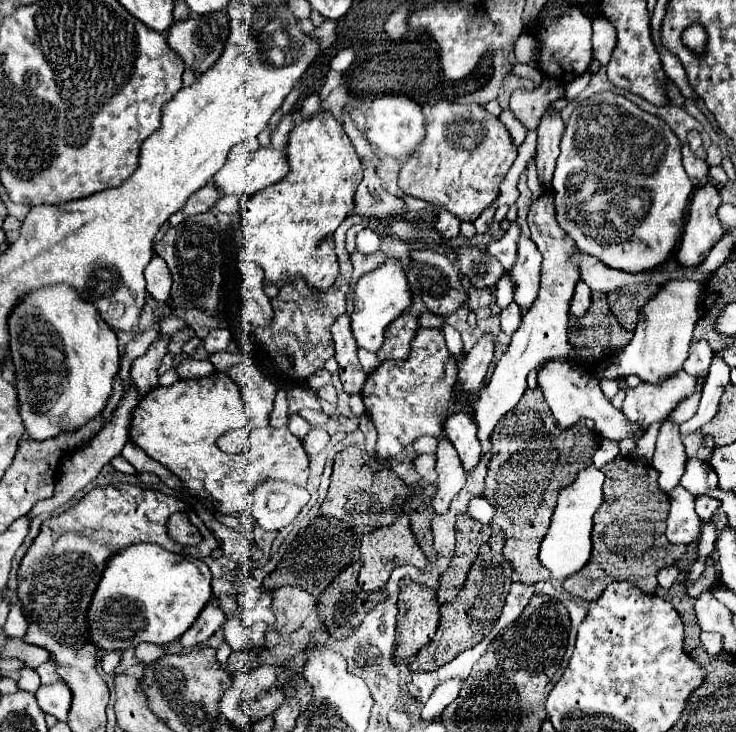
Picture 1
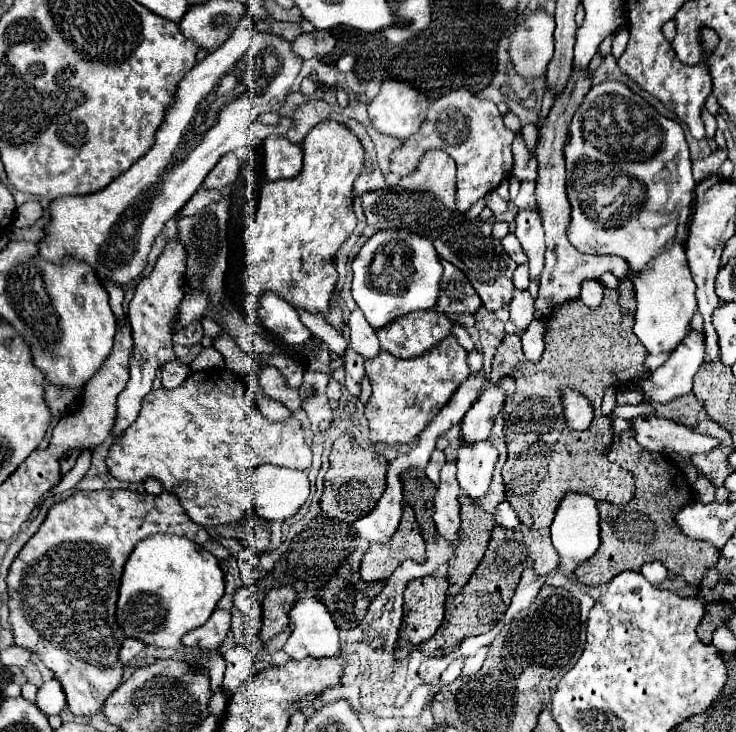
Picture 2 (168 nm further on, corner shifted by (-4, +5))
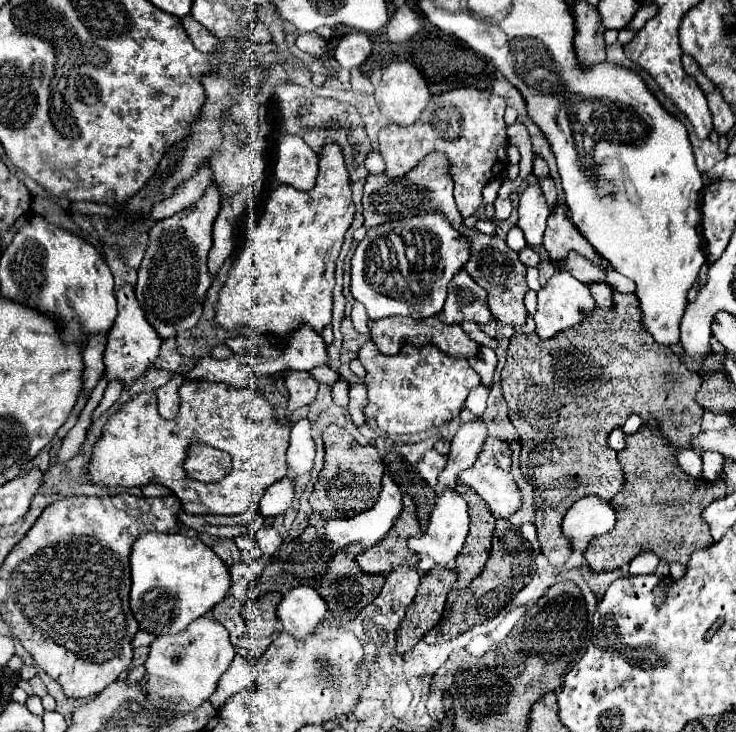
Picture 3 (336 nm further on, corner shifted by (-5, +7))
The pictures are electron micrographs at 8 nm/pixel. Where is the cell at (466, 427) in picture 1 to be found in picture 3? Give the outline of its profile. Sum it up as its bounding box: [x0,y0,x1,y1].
[461,436,523,518]

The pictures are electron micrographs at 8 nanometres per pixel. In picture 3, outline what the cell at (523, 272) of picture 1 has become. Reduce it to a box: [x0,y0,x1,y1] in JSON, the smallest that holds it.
[517,182,549,246]

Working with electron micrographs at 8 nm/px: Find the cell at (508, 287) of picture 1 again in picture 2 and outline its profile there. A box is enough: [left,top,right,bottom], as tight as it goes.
[512,264,528,290]

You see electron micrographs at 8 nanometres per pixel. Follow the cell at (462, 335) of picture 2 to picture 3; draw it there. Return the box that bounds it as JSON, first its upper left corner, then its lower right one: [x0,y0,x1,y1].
[469,346,497,388]

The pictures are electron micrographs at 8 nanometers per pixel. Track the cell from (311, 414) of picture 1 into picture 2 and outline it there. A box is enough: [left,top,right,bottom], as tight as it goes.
[258,366,302,412]

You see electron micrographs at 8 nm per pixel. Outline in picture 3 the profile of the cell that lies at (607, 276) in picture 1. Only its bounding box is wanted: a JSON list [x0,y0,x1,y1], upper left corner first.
[607,268,635,294]

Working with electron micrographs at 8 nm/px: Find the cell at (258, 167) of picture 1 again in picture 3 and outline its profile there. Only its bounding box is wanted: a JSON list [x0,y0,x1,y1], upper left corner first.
[275,134,319,192]

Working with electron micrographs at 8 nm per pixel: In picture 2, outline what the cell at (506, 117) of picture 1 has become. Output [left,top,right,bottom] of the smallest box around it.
[512,134,536,180]

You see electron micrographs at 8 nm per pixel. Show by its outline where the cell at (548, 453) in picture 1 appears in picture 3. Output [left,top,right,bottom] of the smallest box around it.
[501,294,703,566]

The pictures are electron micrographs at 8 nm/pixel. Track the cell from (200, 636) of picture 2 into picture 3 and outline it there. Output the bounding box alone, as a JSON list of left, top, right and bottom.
[141,616,235,712]

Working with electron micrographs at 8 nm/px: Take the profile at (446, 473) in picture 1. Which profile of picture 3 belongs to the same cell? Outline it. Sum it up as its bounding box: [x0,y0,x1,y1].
[407,490,469,566]

